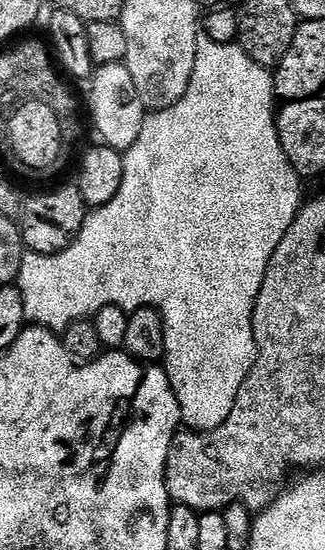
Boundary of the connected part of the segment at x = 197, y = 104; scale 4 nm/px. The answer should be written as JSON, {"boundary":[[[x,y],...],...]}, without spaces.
{"boundary":[[[202,35],[198,39],[194,75],[190,79],[186,95],[182,95],[182,99],[174,103],[174,107],[153,112],[145,120],[134,147],[130,147],[124,153],[124,174],[118,195],[114,195],[114,199],[110,199],[110,203],[106,203],[101,209],[91,210],[85,216],[84,226],[76,237],[76,242],[64,252],[50,254],[25,252],[18,278],[24,320],[42,329],[63,331],[73,321],[91,318],[98,311],[102,311],[102,307],[113,305],[129,311],[158,309],[160,318],[164,320],[166,335],[162,367],[168,373],[170,387],[174,387],[174,395],[180,404],[181,422],[189,430],[202,433],[209,433],[212,429],[222,427],[230,411],[234,411],[238,391],[242,391],[242,383],[246,383],[246,375],[250,375],[256,362],[256,340],[252,326],[254,303],[258,299],[258,291],[262,291],[262,279],[266,279],[266,267],[270,267],[270,259],[278,243],[282,243],[286,231],[290,231],[294,219],[300,214],[302,204],[300,185],[302,179],[286,159],[282,143],[278,139],[273,74],[265,66],[254,63],[254,59],[250,59],[250,55],[246,55],[246,51],[240,48],[239,44],[214,43],[214,39]]]}

